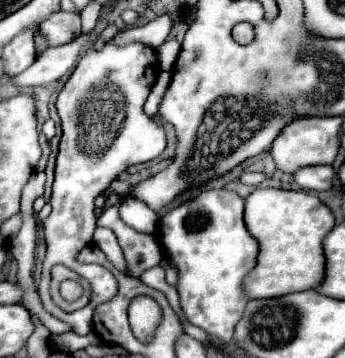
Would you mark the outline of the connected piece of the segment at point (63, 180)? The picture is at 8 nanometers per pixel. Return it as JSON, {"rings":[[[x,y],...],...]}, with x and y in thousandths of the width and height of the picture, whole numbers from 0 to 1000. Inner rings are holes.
{"rings":[[[307,120],[290,142],[255,131],[168,265],[162,299],[180,332],[180,388],[162,439],[162,500],[145,556],[151,595],[122,617],[139,696],[122,735],[122,785],[110,796],[110,818],[133,869],[203,902],[226,936],[249,936],[267,919],[272,858],[313,841],[342,807],[319,757],[290,740],[238,740],[220,723],[226,707],[267,673],[272,556],[301,539],[325,500],[336,500],[377,461],[441,450],[481,411],[470,349],[441,338],[441,327],[412,310],[417,282],[464,204],[452,165],[452,142],[412,120],[383,120],[365,131]],[[162,735],[180,735],[214,757],[238,757],[243,779],[267,796],[261,852],[232,869],[191,874],[145,835],[145,751]]]}

